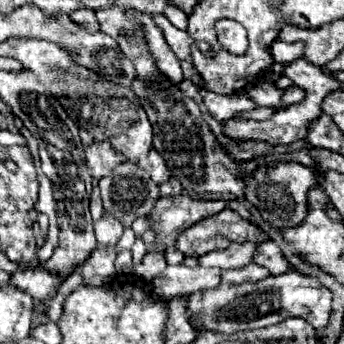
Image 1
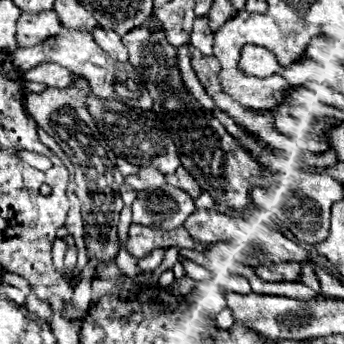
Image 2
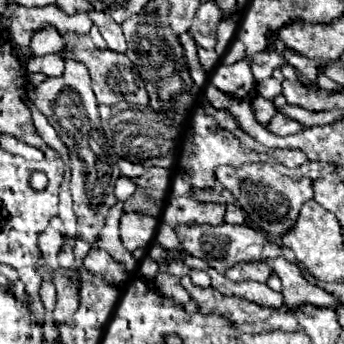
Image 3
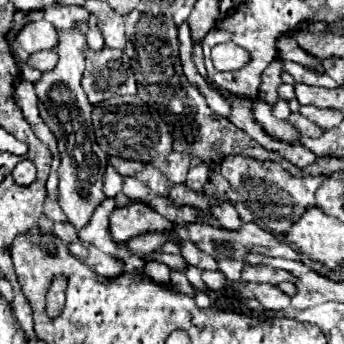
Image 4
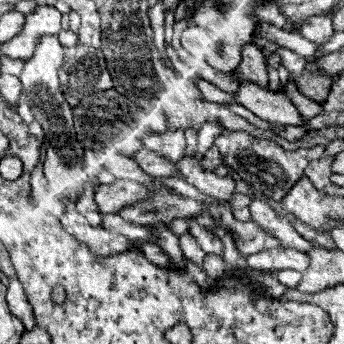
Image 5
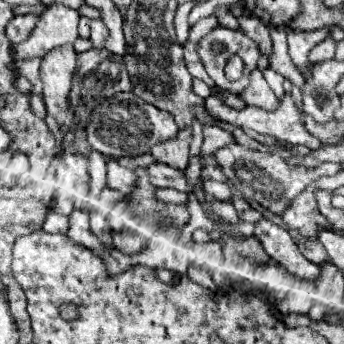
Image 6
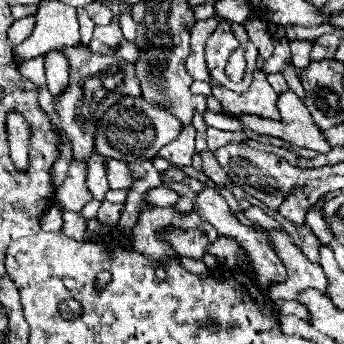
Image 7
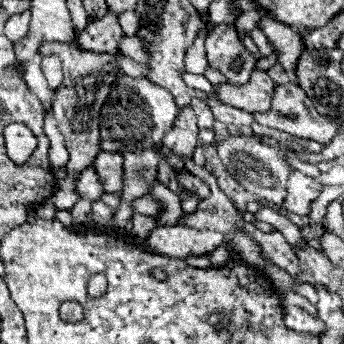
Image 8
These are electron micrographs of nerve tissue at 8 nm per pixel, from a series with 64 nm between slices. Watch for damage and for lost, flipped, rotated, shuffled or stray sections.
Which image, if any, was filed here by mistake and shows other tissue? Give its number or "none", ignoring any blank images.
none

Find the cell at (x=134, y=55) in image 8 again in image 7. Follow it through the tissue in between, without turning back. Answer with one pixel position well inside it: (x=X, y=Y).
(x=128, y=50)

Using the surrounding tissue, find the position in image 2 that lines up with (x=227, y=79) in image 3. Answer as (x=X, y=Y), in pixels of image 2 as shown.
(x=251, y=90)

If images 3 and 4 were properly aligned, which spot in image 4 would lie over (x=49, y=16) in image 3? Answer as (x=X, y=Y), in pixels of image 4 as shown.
(x=44, y=16)

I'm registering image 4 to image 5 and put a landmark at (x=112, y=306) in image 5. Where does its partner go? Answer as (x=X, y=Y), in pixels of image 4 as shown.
(x=109, y=322)

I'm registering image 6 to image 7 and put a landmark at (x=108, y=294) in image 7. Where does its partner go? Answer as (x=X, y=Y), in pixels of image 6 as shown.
(x=114, y=296)

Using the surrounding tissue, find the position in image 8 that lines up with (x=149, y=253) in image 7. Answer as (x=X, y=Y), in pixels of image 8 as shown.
(x=150, y=259)

